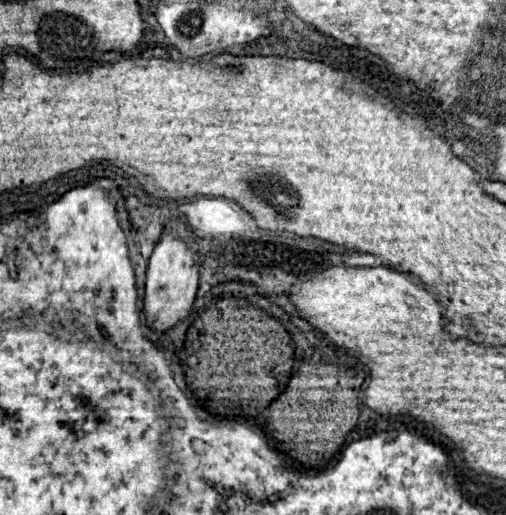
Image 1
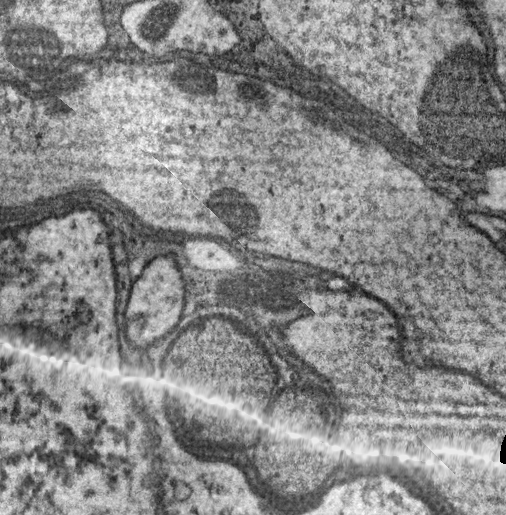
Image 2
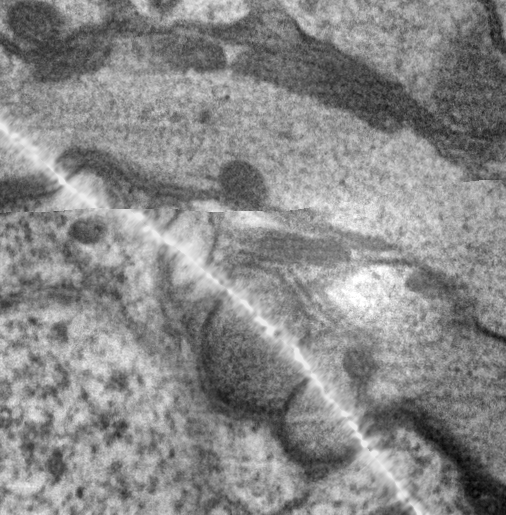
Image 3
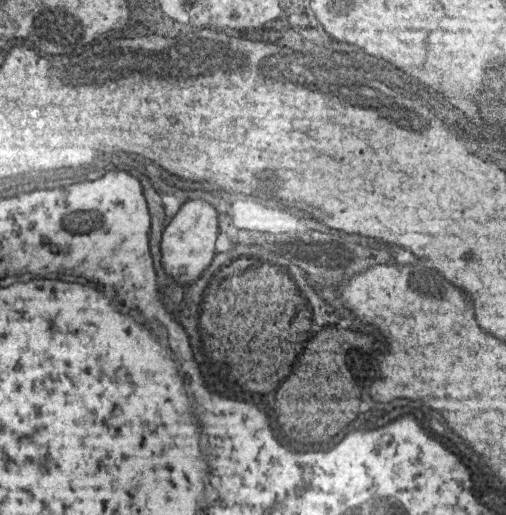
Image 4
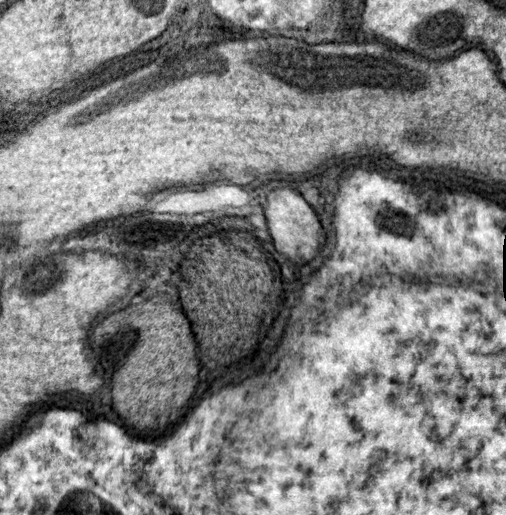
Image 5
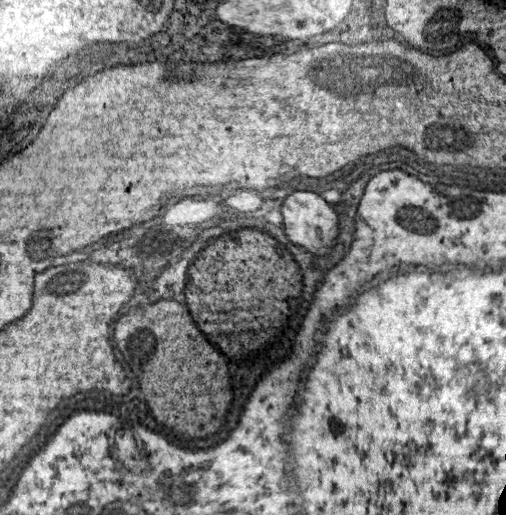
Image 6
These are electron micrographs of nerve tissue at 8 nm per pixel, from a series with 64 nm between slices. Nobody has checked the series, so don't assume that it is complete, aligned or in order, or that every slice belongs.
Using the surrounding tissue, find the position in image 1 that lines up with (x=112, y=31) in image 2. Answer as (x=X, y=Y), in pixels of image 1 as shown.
(x=147, y=25)

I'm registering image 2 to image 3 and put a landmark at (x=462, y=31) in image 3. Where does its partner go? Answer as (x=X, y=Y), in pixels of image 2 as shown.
(x=455, y=63)

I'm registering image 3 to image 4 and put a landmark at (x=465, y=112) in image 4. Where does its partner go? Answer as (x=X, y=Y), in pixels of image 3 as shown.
(x=437, y=111)

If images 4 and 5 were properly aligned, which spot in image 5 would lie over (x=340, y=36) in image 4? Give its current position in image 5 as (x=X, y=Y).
(x=152, y=36)

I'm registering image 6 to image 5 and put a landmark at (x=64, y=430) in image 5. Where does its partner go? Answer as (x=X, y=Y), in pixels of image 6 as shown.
(x=99, y=437)

